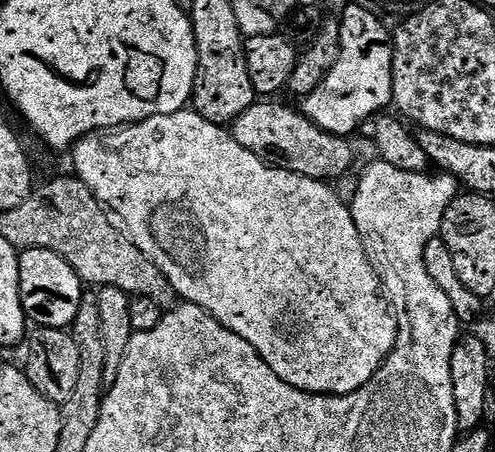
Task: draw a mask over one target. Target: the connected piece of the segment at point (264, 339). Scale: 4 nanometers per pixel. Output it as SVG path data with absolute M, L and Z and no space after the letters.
M194 111L153 115L149 119L138 121L136 125L91 133L76 143L71 155L71 161L75 164L74 176L83 181L85 187L95 193L95 198L118 218L126 229L127 236L133 243L137 243L137 247L141 247L143 254L153 263L157 263L165 279L169 279L169 283L175 288L176 294L186 304L201 307L209 316L217 319L217 323L241 335L241 339L245 339L245 343L257 350L261 359L269 363L269 367L273 367L273 375L289 383L289 387L306 393L352 393L365 387L365 383L369 383L369 379L377 375L379 368L387 361L387 356L395 350L399 330L395 311L385 296L373 263L367 258L361 235L357 231L357 223L353 223L350 204L346 200L342 201L331 190L334 188L328 182L314 181L290 173L288 169L267 164L257 155L253 155L253 151L245 151L245 147L241 147L241 143L237 143L237 139L224 126L209 123L209 119Z

